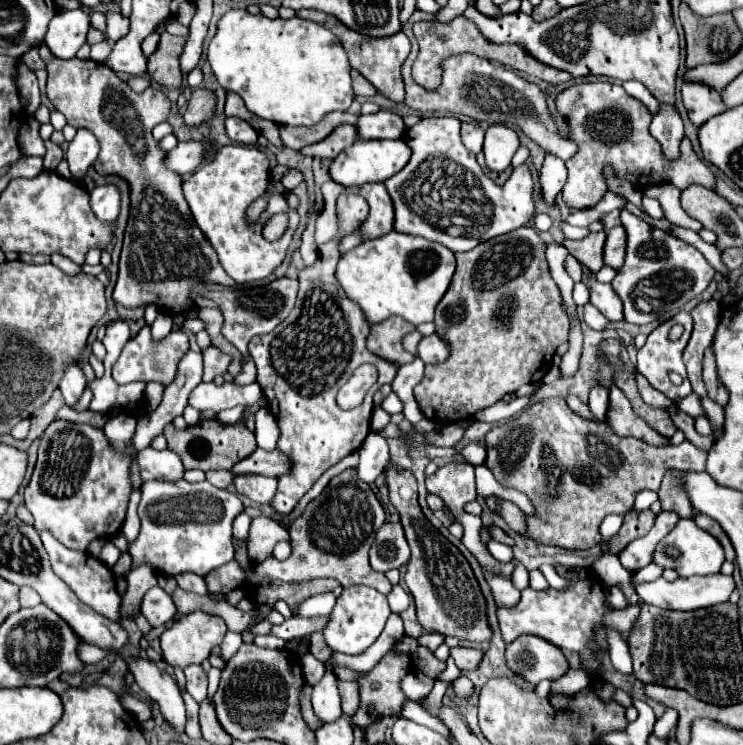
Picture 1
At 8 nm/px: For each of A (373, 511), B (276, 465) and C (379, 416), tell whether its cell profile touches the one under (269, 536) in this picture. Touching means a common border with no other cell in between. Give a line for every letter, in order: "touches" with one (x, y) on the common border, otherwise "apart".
A: touches (264, 560)
B: apart
C: apart

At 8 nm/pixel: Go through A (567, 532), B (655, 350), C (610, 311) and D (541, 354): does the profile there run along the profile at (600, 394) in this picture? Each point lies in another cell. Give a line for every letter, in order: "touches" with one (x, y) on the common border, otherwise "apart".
A: touches (601, 421)
B: apart
C: apart
D: apart

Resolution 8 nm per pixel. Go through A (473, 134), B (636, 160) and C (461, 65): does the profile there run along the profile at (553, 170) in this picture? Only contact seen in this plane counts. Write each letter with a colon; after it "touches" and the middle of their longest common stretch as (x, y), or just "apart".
A: apart
B: touches (566, 177)
C: touches (555, 156)

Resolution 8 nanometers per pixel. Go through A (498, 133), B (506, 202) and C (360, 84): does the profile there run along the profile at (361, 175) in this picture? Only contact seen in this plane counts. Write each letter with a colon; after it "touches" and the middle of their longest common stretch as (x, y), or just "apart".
A: apart
B: touches (406, 163)
C: apart

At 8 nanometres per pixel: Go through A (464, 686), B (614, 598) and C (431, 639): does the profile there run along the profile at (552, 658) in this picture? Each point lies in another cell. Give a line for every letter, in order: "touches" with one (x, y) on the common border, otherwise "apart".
A: apart
B: apart
C: apart

